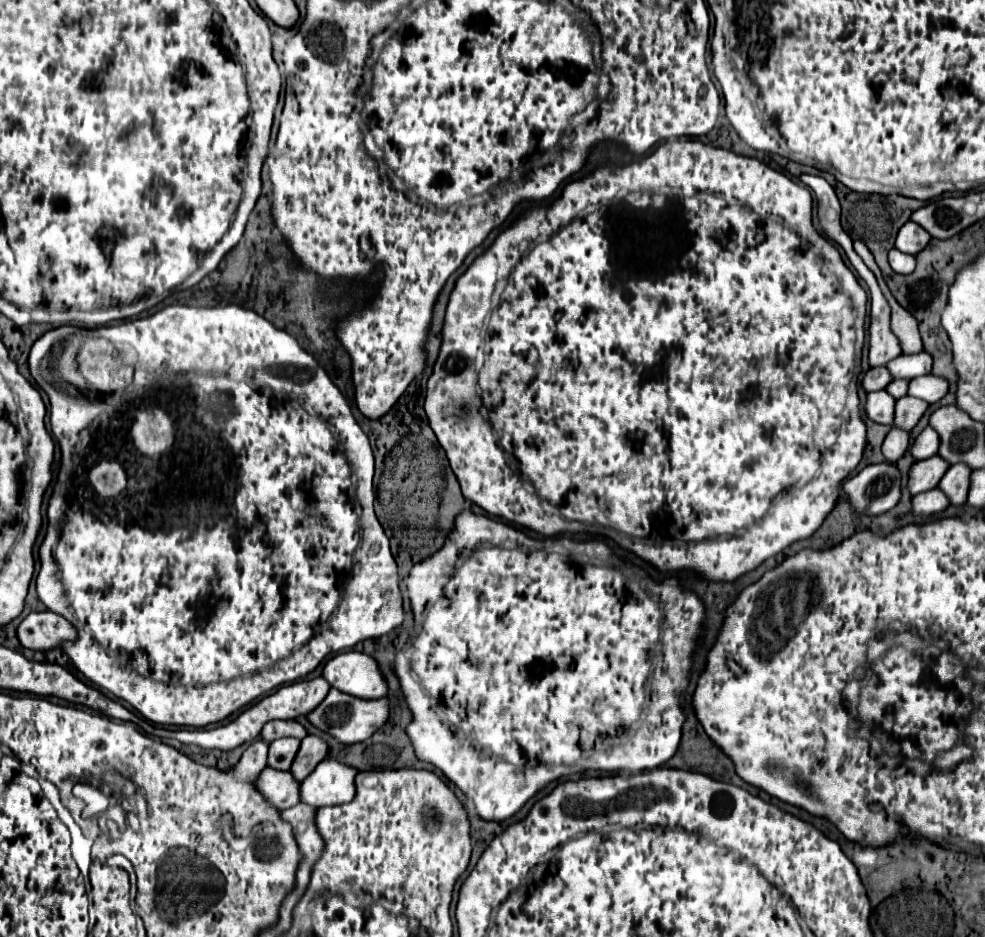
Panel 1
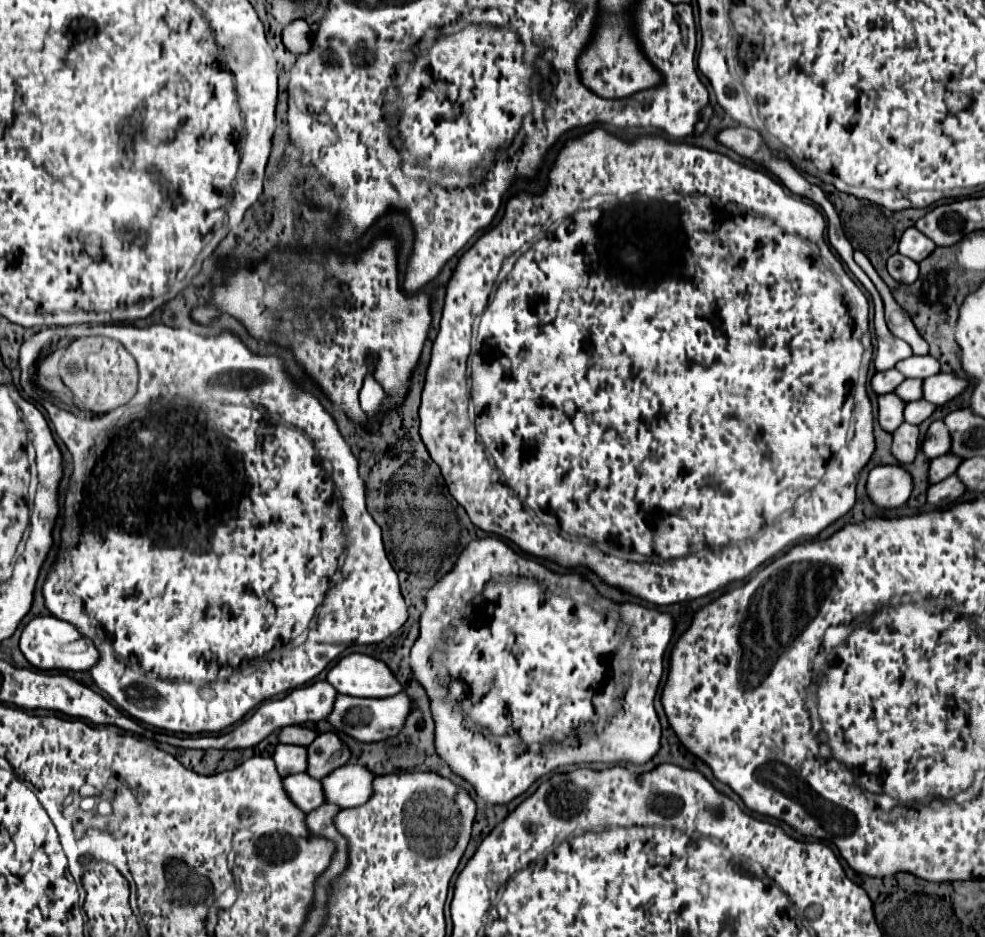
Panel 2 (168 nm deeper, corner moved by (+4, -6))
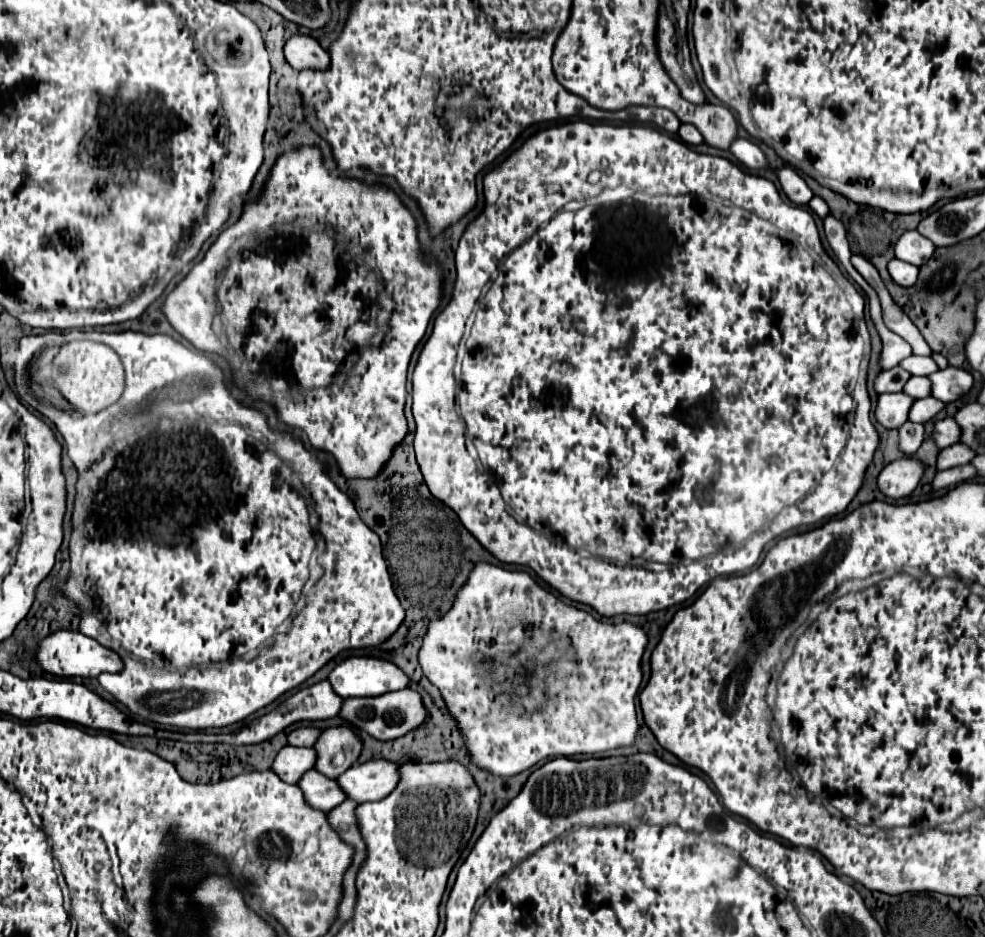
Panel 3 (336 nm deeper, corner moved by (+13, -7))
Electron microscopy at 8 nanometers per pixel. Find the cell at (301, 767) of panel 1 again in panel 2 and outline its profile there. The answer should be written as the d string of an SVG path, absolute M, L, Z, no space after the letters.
M324 732L308 746L308 774L320 780L328 776L328 772L336 770L338 766L344 766L348 758L350 758L350 750L338 738L338 734Z

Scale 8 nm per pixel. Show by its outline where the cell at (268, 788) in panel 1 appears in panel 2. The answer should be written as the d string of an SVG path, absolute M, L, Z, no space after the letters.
M306 772L290 774L288 778L284 778L284 788L292 802L300 806L306 814L324 804L324 790L320 788L320 780L312 778Z

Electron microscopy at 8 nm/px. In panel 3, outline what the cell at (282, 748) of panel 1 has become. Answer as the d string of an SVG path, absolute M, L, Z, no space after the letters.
M285 745L279 751L279 755L275 757L271 769L279 775L279 779L293 785L293 783L297 783L299 775L303 775L303 771L313 769L313 765L315 765L315 751L313 749Z

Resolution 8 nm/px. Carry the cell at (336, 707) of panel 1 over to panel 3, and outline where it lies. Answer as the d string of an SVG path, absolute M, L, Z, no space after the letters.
M401 689L401 691L385 693L379 697L343 699L343 707L339 711L339 717L347 725L353 725L353 729L365 731L379 741L387 741L387 739L397 739L399 735L405 735L407 731L411 731L411 727L419 727L419 723L423 723L423 719L425 719L425 711L423 711L421 695L417 691Z

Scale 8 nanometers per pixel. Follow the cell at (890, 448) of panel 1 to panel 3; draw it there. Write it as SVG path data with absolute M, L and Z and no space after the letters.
M903 423L899 427L899 451L905 455L905 457L911 457L919 445L923 443L923 437L925 437L925 427L919 425L919 423Z

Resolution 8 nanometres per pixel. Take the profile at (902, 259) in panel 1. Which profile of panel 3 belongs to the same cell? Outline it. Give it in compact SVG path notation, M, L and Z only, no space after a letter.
M891 259L887 269L889 269L889 275L893 277L893 281L899 283L901 287L911 287L917 279L917 273L919 273L919 269L915 265L899 261L899 259Z

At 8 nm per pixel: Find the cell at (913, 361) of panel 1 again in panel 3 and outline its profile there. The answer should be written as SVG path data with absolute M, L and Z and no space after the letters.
M907 357L899 363L899 367L903 367L909 375L931 375L937 371L937 363L933 361L933 357Z

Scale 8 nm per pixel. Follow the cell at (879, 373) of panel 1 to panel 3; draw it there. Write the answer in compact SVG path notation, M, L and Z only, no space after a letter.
M893 367L893 369L887 369L887 371L881 371L875 379L875 391L877 393L895 393L895 391L901 391L903 385L907 383L909 375L907 371L903 371L901 367Z

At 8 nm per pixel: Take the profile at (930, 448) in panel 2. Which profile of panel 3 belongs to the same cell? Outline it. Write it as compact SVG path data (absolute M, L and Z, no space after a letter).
M951 417L935 421L931 437L933 437L937 449L945 449L945 447L957 443L957 439L959 439L959 425Z

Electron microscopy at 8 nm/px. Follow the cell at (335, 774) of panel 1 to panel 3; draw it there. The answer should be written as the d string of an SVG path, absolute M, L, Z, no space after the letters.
M377 759L375 763L349 767L343 775L337 777L337 783L347 799L353 799L359 805L365 801L379 801L395 789L399 779L397 769L399 767L395 767L395 763Z

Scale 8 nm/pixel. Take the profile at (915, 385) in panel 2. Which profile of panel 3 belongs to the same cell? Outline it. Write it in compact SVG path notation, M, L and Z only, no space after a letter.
M911 377L907 381L907 385L903 387L903 393L911 395L913 399L921 399L921 397L929 395L929 389L931 389L931 385L929 385L927 377Z

